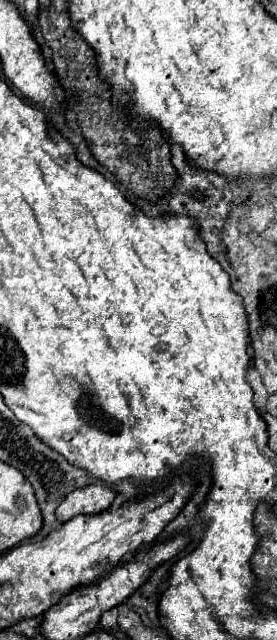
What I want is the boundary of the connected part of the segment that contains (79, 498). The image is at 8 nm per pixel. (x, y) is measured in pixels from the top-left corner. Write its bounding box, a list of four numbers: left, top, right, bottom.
[56,484,116,522]

